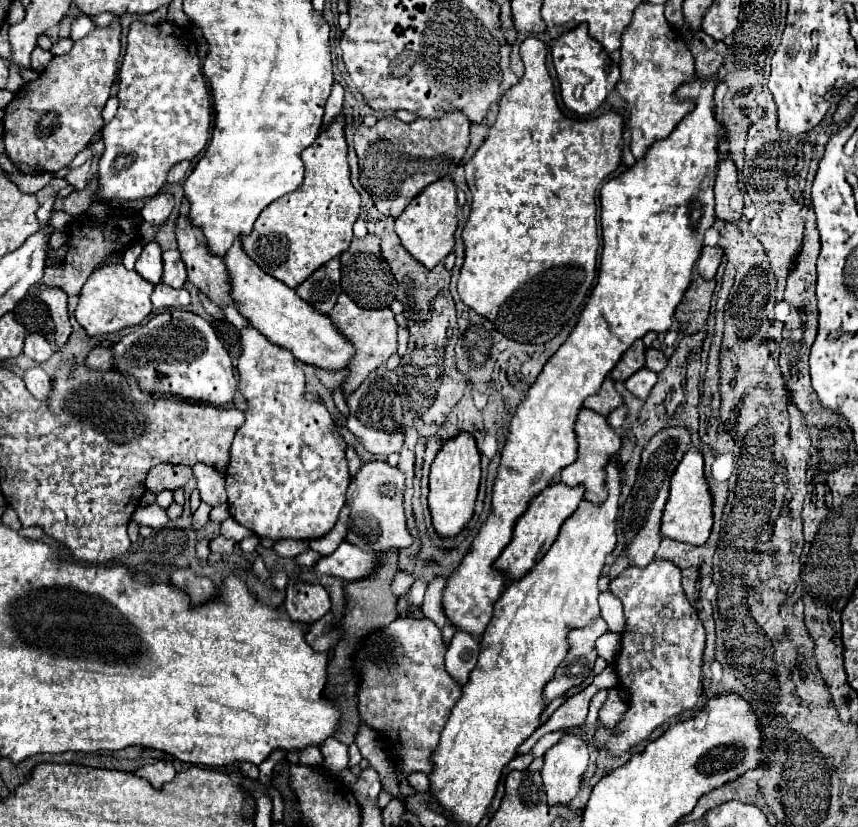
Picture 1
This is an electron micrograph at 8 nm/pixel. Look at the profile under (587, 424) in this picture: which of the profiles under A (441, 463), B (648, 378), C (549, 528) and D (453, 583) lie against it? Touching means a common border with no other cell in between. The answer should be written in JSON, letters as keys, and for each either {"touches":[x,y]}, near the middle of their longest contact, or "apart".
{"A":"apart","B":"apart","C":{"touches":[574,485]},"D":{"touches":[577,443]}}

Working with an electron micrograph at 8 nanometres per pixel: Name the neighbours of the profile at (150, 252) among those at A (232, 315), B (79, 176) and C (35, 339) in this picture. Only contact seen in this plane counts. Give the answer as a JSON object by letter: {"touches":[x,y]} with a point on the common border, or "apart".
{"A":"apart","B":"apart","C":"apart"}

